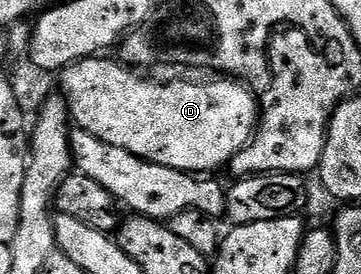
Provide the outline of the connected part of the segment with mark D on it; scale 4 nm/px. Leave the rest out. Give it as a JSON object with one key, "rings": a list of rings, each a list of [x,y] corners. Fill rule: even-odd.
{"rings":[[[109,58],[80,60],[59,76],[59,92],[69,103],[72,123],[84,128],[87,134],[95,134],[95,138],[111,142],[111,146],[119,146],[119,150],[127,150],[141,160],[190,174],[213,174],[216,168],[224,169],[252,140],[259,123],[259,100],[244,88],[244,83],[233,78],[209,78],[213,80],[206,84],[196,84],[193,80],[160,84],[116,59],[105,59]]]}

